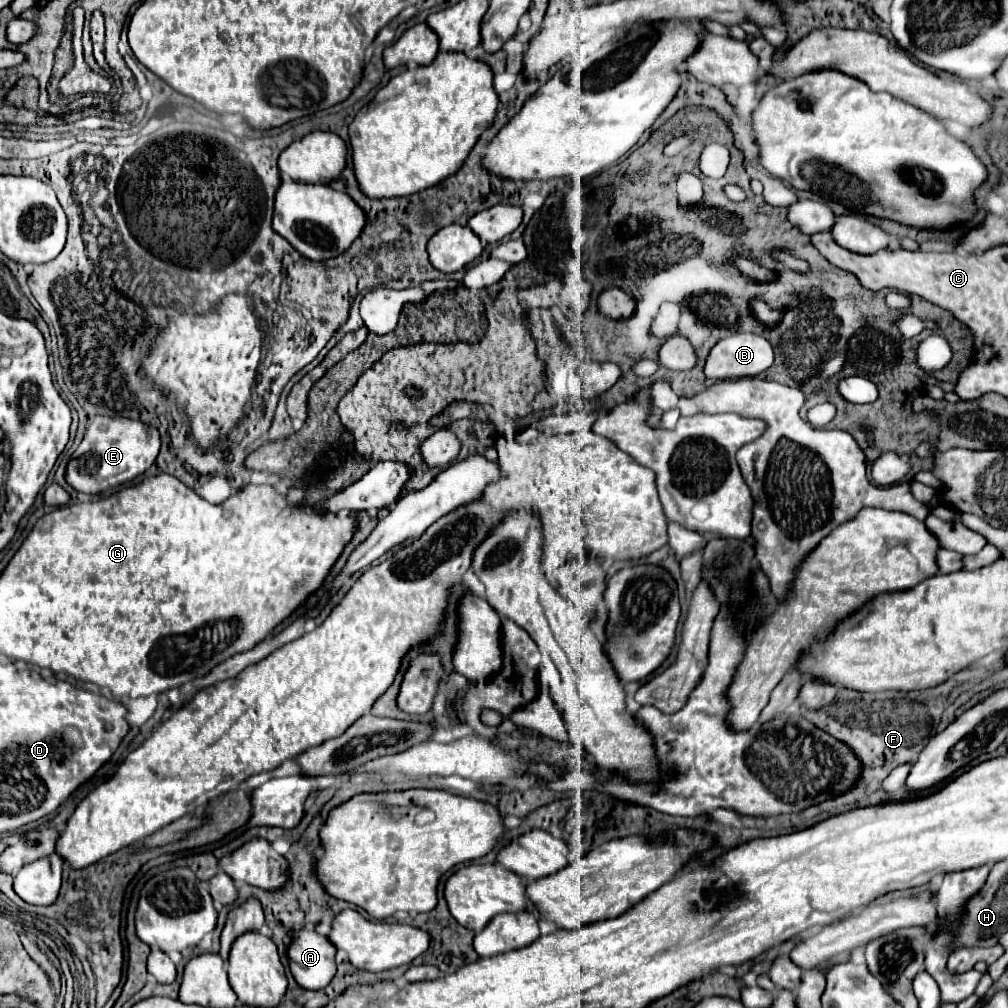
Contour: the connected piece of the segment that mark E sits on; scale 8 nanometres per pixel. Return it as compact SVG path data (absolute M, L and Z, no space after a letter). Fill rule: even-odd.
M96 416L80 446L72 454L68 468L66 468L66 482L86 494L100 494L110 488L122 486L136 476L144 474L156 460L160 450L160 434L156 428L130 418L108 418L108 416Z

